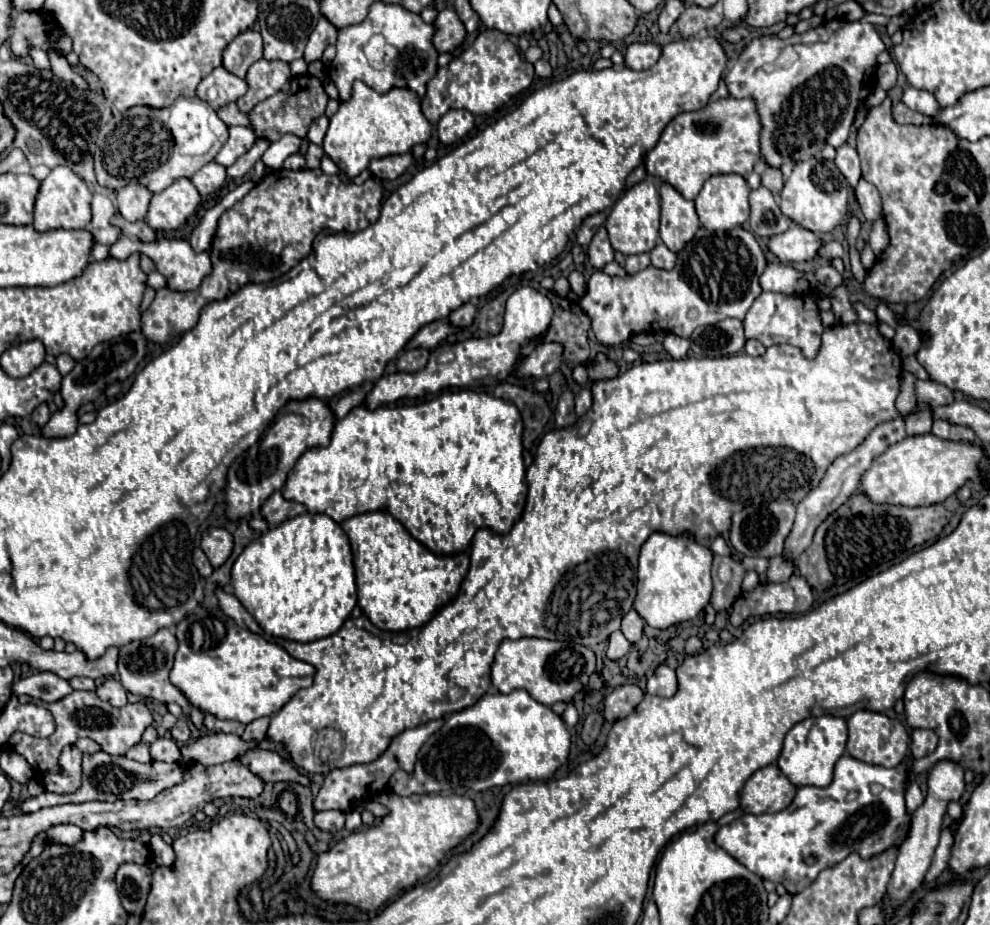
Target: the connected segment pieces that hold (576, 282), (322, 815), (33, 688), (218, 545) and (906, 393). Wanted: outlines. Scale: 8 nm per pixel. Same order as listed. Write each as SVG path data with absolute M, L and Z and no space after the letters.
M572 270L572 272L568 274L568 282L570 282L572 290L574 290L578 296L582 296L582 294L584 294L584 286L586 286L586 280L584 280L584 276L582 276L578 270Z
M326 810L326 812L318 812L314 816L314 822L320 830L326 832L338 832L344 828L344 812L340 810Z
M36 672L30 674L12 686L12 694L28 694L32 698L40 698L44 702L56 702L68 694L72 694L72 686L68 680L60 678L54 672Z
M210 526L204 534L202 534L202 542L200 542L204 554L208 556L208 560L212 562L214 568L222 566L228 556L232 554L232 546L234 546L234 540L232 540L232 534L222 528L222 526Z
M904 372L900 378L900 394L896 398L896 408L902 418L906 418L906 414L916 406L914 384L916 384L916 376L910 372Z

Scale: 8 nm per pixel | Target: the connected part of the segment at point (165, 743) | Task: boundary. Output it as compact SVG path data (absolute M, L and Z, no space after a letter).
M158 738L150 744L150 756L152 760L160 760L160 762L178 762L180 746L174 740Z

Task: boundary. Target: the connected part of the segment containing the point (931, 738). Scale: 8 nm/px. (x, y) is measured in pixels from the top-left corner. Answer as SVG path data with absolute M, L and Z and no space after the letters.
M914 730L912 732L910 750L912 750L914 758L924 758L924 756L932 754L936 744L938 744L938 736L934 730Z

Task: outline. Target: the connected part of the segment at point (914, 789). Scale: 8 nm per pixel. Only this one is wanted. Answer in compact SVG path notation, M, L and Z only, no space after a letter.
M910 782L906 788L906 800L908 800L908 812L914 812L924 802L924 795L920 792L916 782Z

